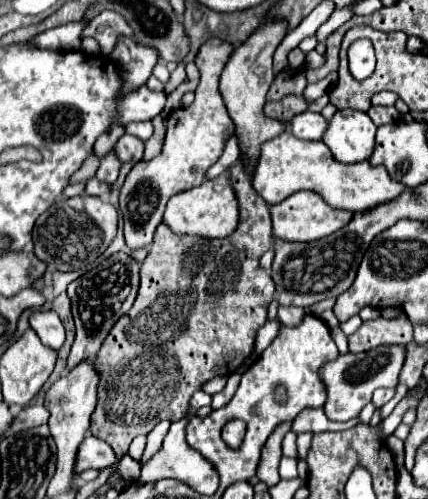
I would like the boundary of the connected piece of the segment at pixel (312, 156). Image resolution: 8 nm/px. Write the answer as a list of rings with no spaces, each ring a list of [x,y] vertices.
[[[290,131],[268,139],[268,143],[260,147],[260,159],[256,163],[252,187],[264,197],[268,205],[276,205],[300,189],[308,189],[318,193],[330,207],[352,213],[370,211],[372,207],[390,203],[408,189],[404,183],[396,183],[388,171],[384,171],[384,167],[372,167],[368,161],[354,165],[340,163],[332,159],[332,153],[322,141],[302,141]]]

